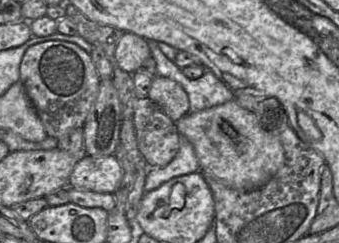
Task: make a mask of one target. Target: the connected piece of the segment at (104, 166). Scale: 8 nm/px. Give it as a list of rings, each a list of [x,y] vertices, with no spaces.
[[[86,154],[74,166],[68,187],[114,194],[121,180],[122,168],[114,155],[94,157]]]

